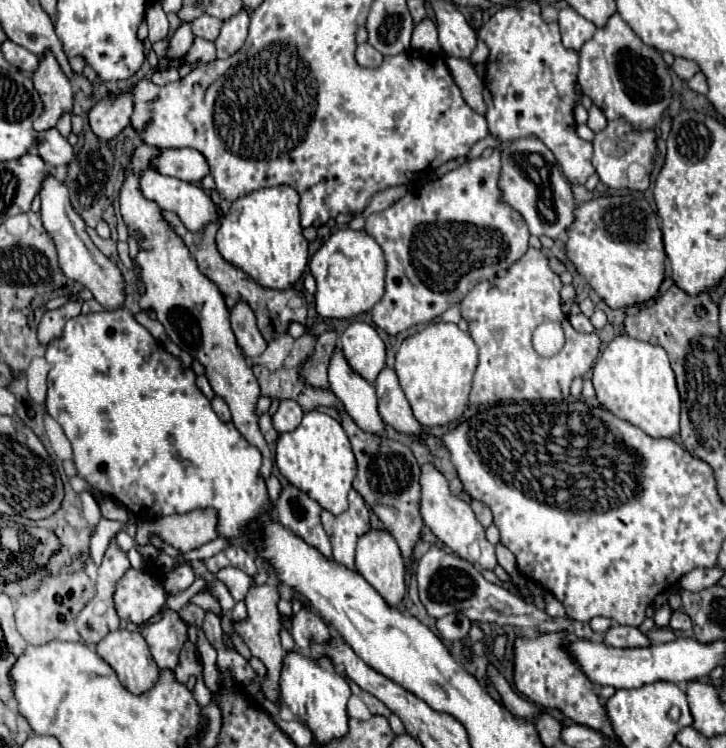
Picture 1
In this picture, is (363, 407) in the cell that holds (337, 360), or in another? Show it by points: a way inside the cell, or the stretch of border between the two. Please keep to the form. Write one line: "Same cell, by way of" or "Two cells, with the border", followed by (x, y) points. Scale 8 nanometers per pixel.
Same cell, by way of (344, 392)

